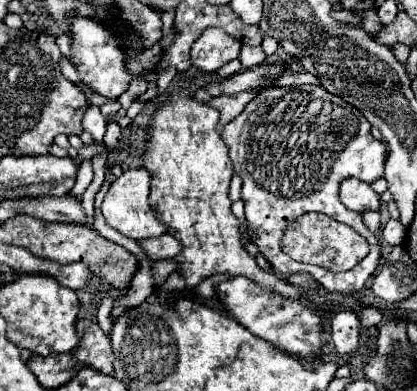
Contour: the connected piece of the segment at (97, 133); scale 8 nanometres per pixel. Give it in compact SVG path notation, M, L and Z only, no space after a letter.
M90 106L90 108L86 110L86 114L84 114L84 130L90 132L92 138L94 138L98 144L102 144L102 136L104 136L104 132L106 132L106 122L104 122L104 118L102 118L98 106Z

